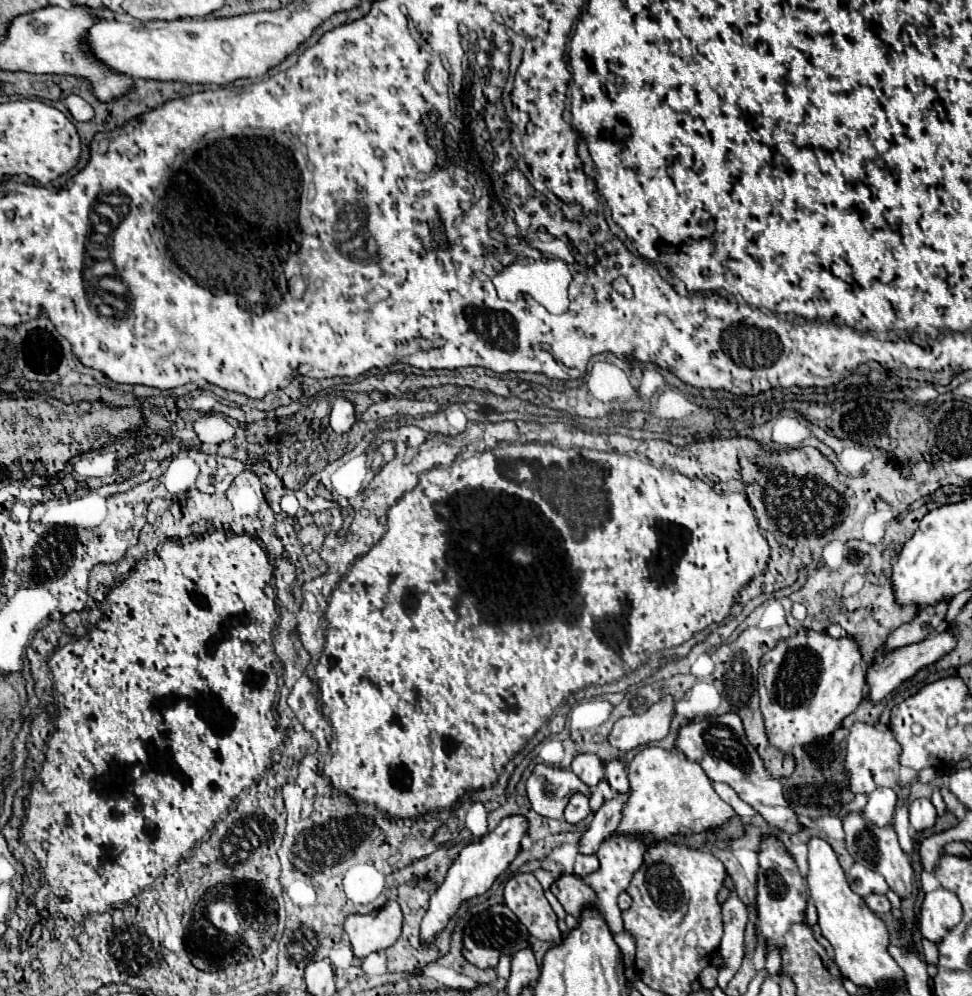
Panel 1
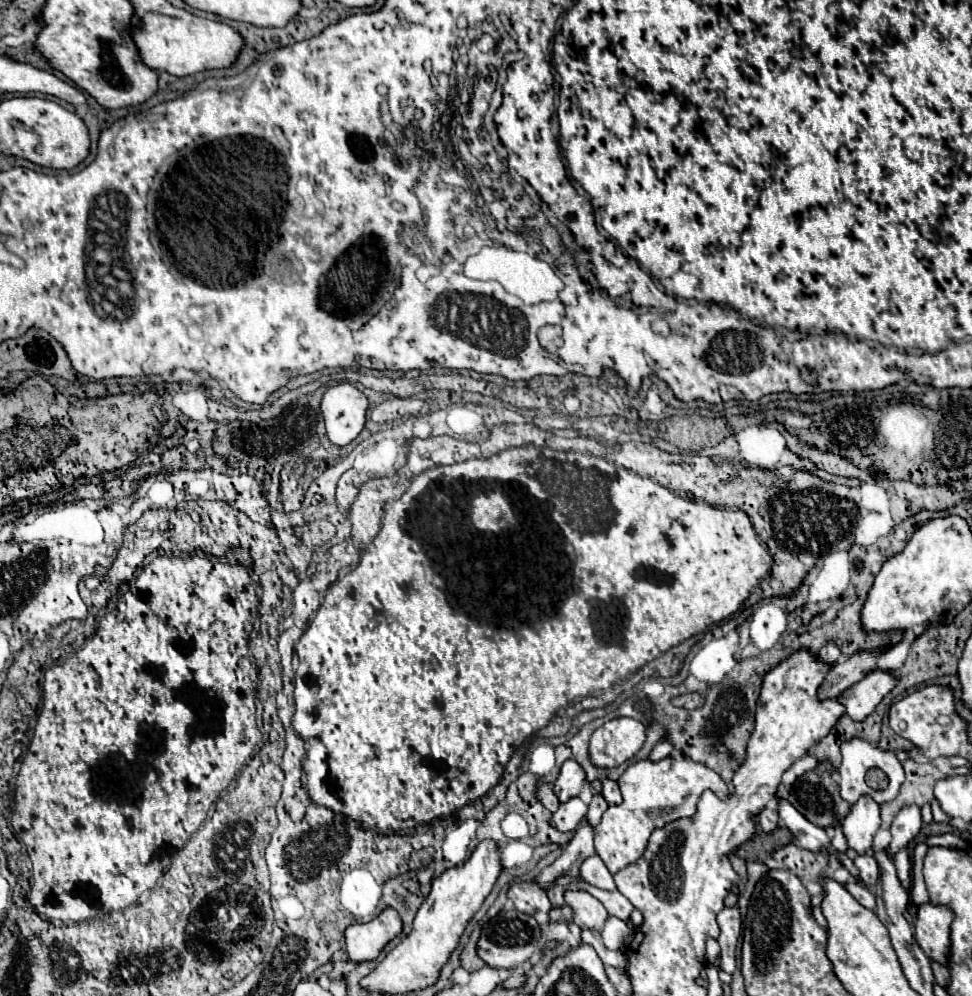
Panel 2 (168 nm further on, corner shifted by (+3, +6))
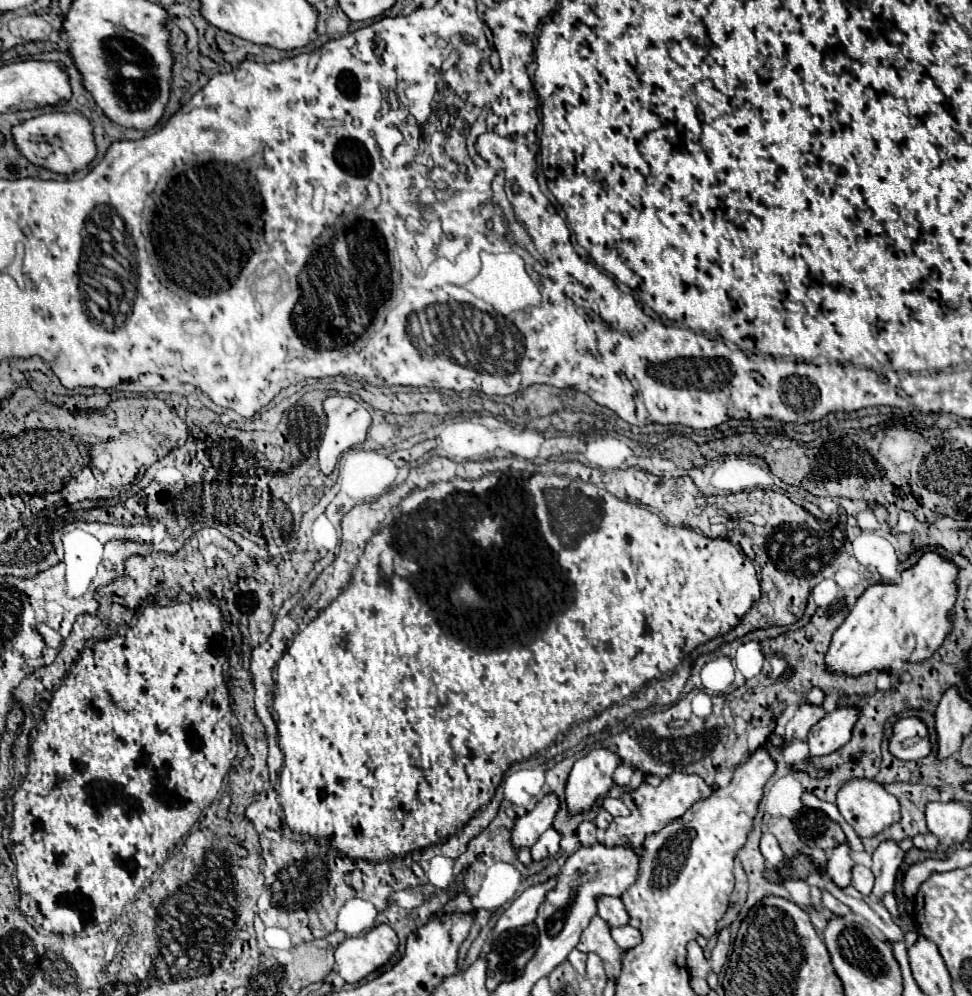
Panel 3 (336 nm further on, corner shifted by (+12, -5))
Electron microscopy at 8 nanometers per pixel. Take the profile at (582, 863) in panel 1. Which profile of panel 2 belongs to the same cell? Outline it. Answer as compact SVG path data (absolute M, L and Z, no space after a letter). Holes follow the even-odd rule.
M591 856L583 862L581 878L601 890L615 890L617 888L613 882L613 874L607 870L607 866L603 864L603 860L599 856Z

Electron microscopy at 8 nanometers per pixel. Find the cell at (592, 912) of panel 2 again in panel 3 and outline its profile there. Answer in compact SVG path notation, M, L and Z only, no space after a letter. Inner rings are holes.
M598 915L592 917L592 923L584 929L576 949L582 953L598 953L602 957L608 979L616 979L620 975L620 961L624 951L614 943L608 923Z

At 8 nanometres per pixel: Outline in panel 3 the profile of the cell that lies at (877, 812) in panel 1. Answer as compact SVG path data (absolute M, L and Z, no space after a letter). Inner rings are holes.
M844 841L840 845L836 845L830 851L830 859L828 859L828 875L830 879L838 885L838 887L846 887L850 885L852 879L852 867L856 865L856 861L852 859L852 847Z

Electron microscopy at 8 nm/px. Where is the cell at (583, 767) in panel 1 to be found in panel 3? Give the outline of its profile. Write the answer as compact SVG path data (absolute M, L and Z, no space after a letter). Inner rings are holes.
M548 793L530 813L516 819L516 825L512 831L512 845L516 849L522 845L532 847L538 841L538 837L552 825L558 811L560 811L558 795Z

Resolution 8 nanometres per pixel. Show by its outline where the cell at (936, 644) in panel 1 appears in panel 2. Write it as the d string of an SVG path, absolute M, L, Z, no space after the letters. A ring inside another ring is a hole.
M873 672L865 676L839 696L839 702L845 706L845 716L855 722L865 720L877 708L883 696L895 686L895 682L897 680L889 672Z

